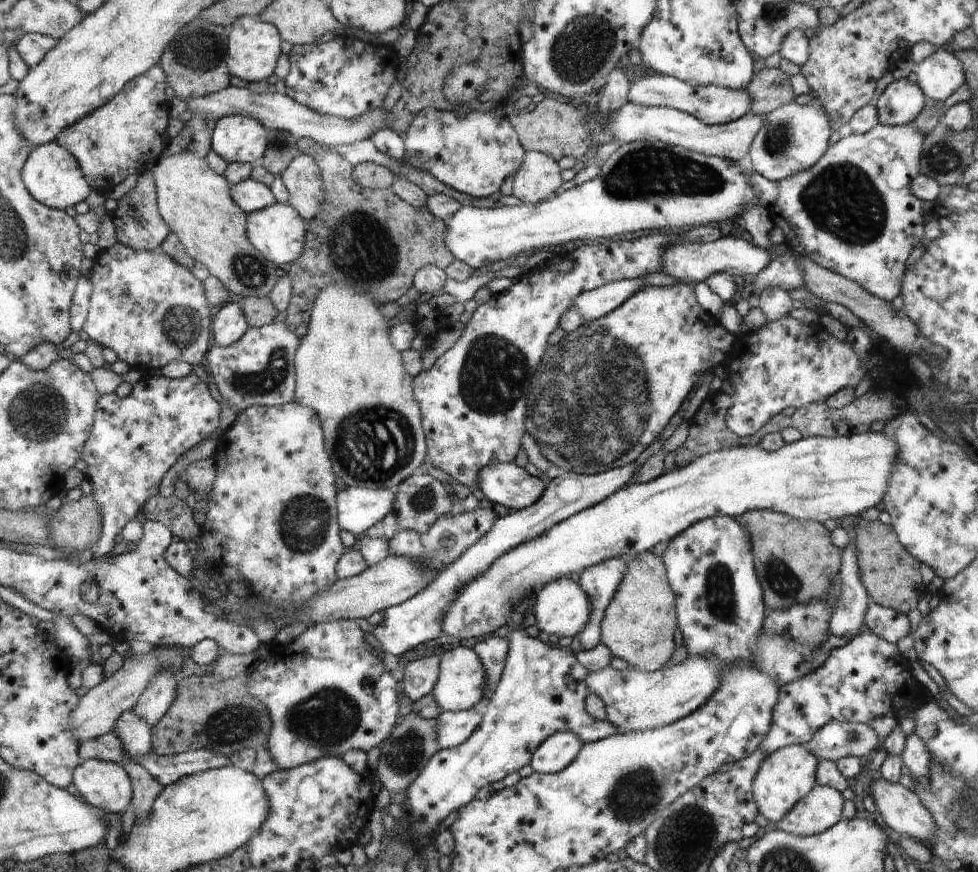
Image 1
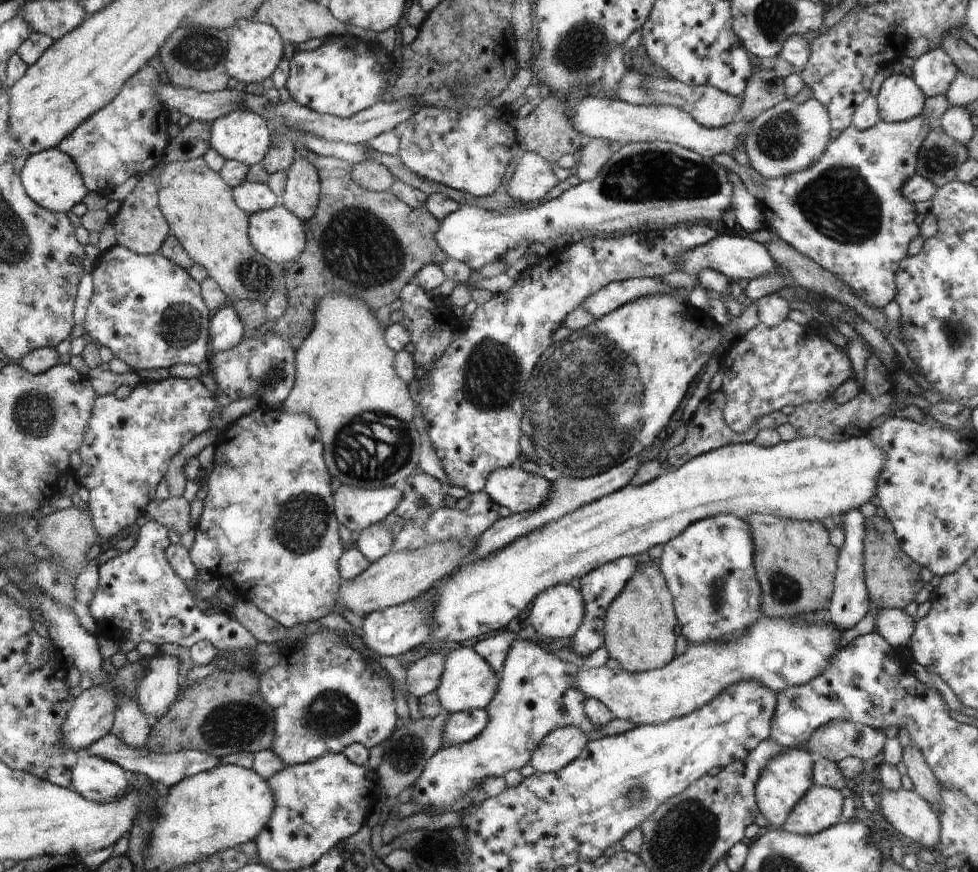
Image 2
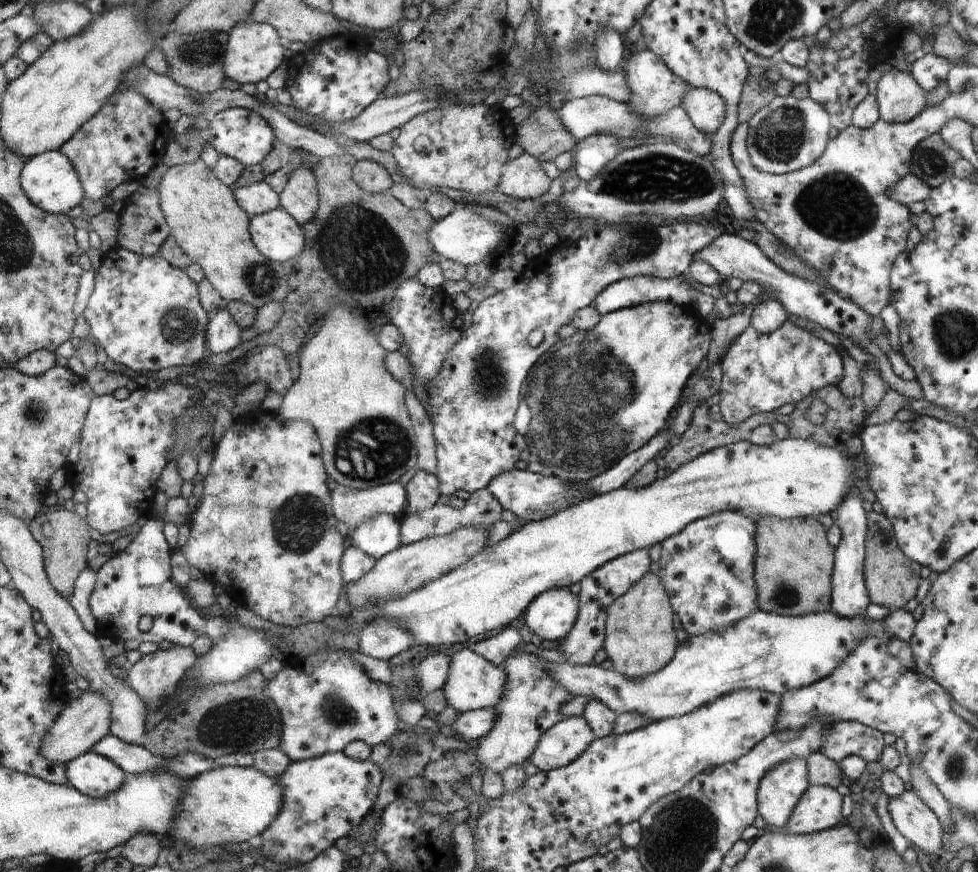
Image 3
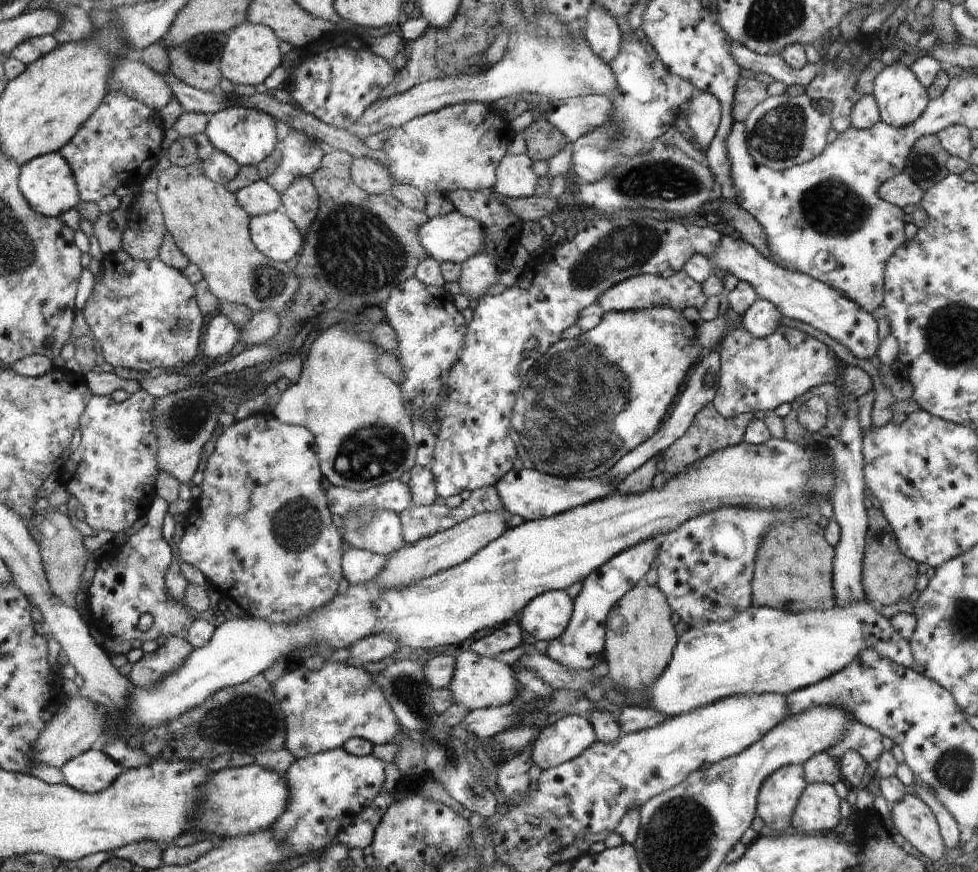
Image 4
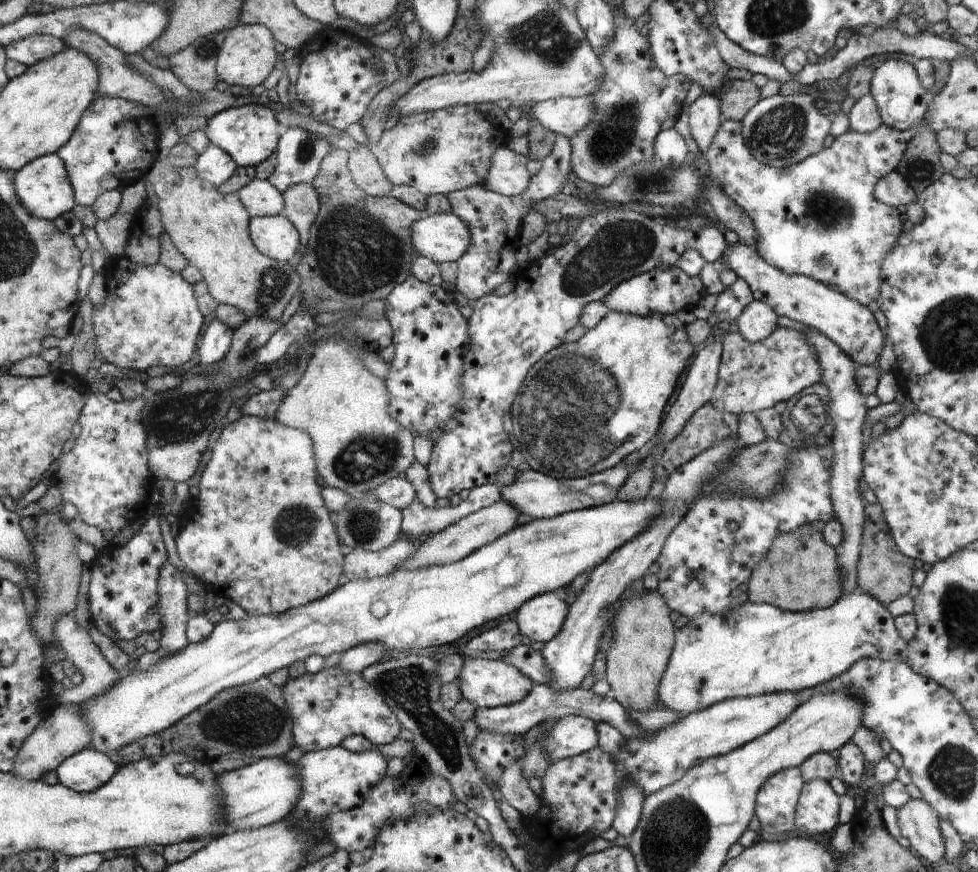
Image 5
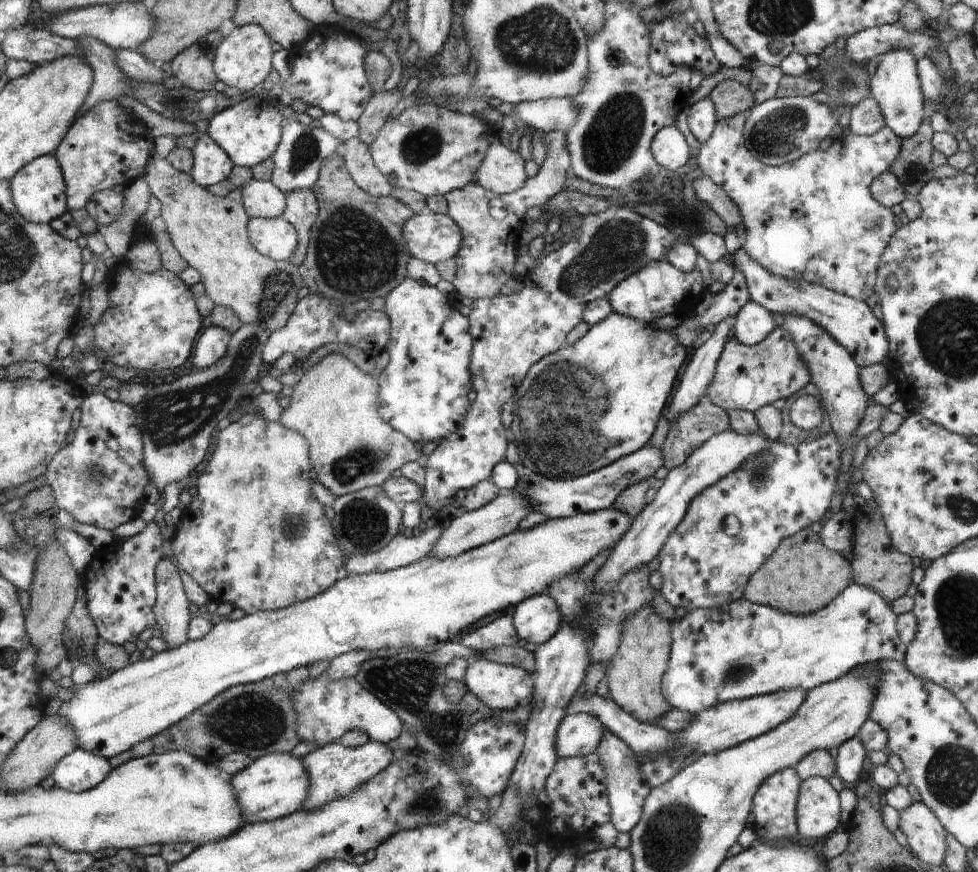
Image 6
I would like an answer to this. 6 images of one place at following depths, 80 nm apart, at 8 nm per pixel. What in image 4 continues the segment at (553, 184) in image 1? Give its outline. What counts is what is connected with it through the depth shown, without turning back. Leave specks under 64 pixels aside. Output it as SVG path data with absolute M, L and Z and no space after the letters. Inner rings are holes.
M506 153L497 169L497 182L494 182L490 190L508 198L533 196L538 188L539 178L534 174L533 162L526 154L512 156Z

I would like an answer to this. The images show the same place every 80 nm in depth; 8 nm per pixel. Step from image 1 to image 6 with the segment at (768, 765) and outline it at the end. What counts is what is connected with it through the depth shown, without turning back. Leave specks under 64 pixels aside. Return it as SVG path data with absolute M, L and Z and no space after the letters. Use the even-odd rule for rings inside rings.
M795 768L778 771L770 777L761 786L761 789L755 794L754 798L754 822L756 822L756 830L760 836L764 836L769 840L790 839L796 841L796 796L798 796L798 786L800 786L800 778L798 778Z

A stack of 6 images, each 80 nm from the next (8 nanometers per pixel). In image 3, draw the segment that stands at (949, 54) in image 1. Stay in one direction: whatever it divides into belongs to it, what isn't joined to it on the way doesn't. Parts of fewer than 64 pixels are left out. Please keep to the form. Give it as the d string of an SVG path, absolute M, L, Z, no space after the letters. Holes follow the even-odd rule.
M927 53L911 66L911 74L920 86L926 90L932 90L939 85L941 81L946 81L948 71L953 64L946 58Z

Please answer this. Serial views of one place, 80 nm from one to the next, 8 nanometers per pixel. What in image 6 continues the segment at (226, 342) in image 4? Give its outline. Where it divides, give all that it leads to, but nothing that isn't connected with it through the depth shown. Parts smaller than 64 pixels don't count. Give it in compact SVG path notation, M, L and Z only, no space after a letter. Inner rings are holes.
M212 325L204 330L202 337L198 338L197 350L194 350L194 366L199 370L209 368L210 364L216 364L228 353L231 338L232 334L222 327Z

